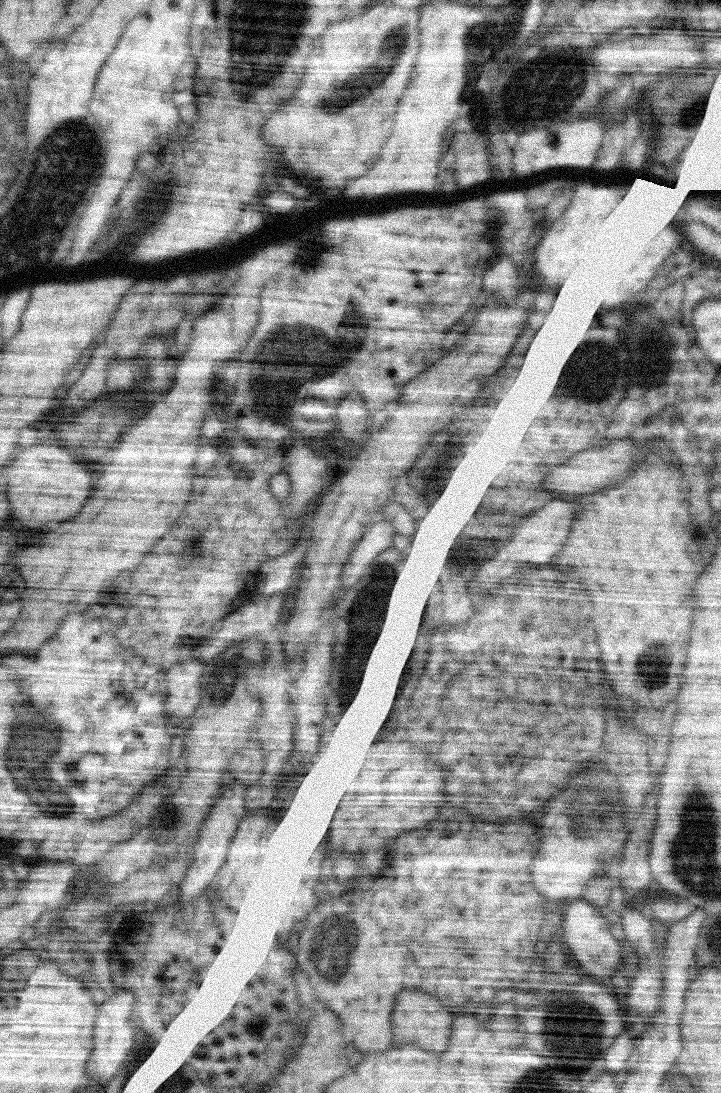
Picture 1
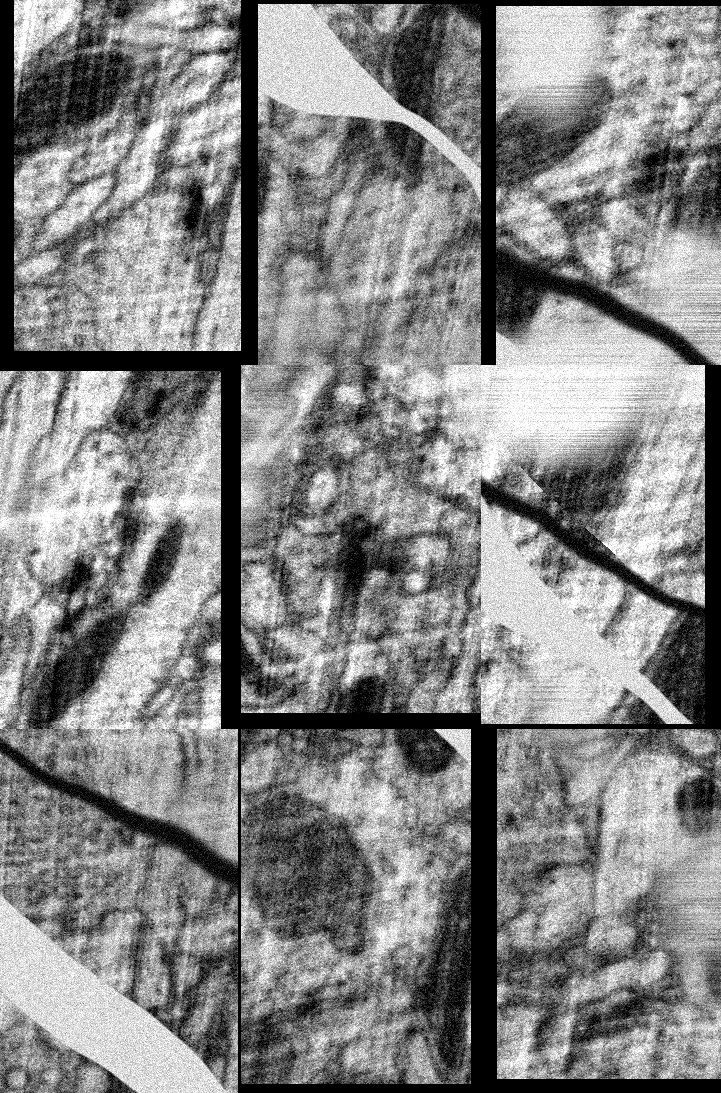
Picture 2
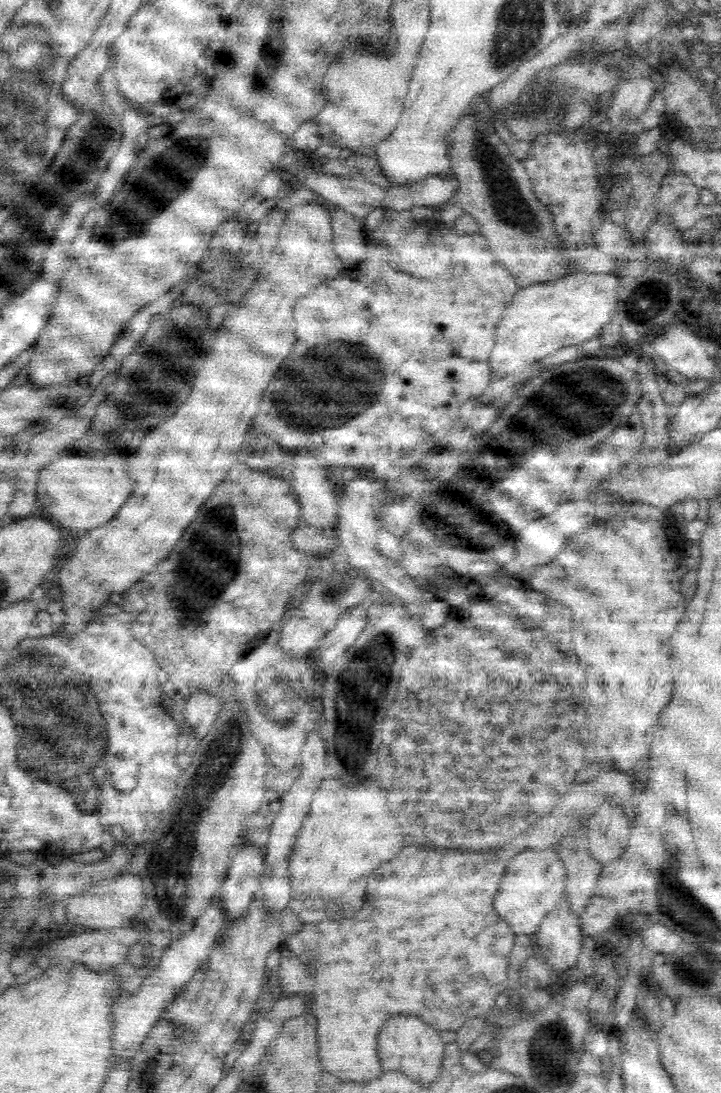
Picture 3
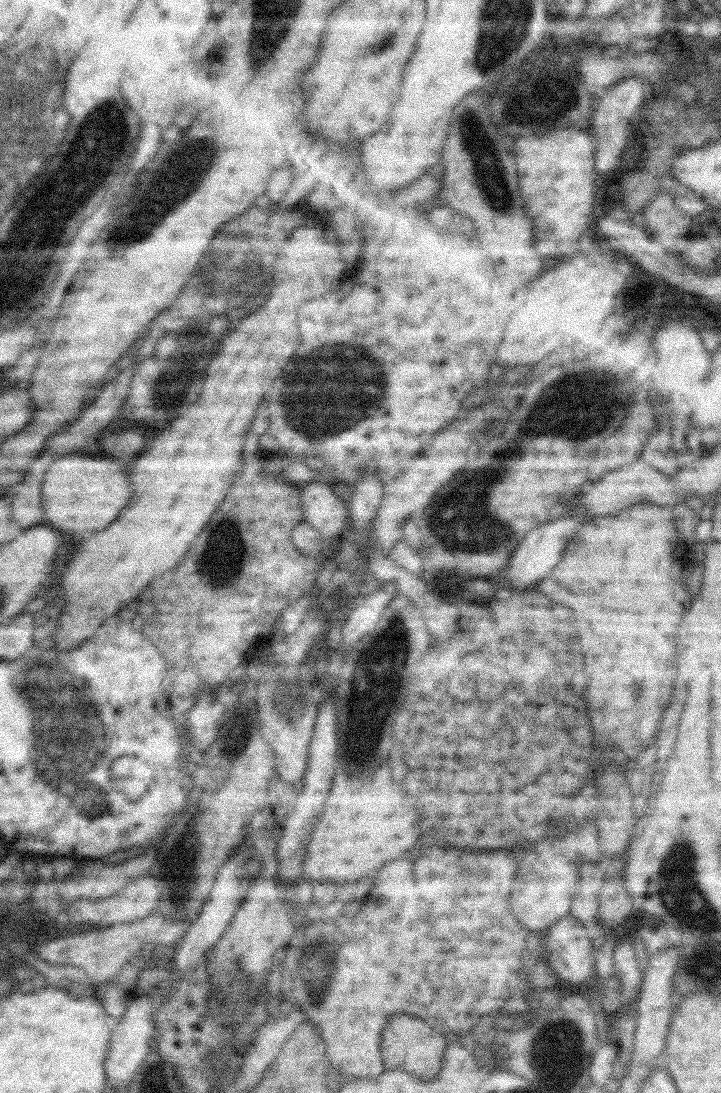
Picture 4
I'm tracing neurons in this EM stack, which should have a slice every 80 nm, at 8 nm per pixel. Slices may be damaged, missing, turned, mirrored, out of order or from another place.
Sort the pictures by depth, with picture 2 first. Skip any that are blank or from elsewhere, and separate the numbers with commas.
2, 3, 4, 1

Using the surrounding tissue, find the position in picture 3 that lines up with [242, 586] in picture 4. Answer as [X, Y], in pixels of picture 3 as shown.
[234, 582]

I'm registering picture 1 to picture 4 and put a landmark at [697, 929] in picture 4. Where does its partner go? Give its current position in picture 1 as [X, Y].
[713, 911]

